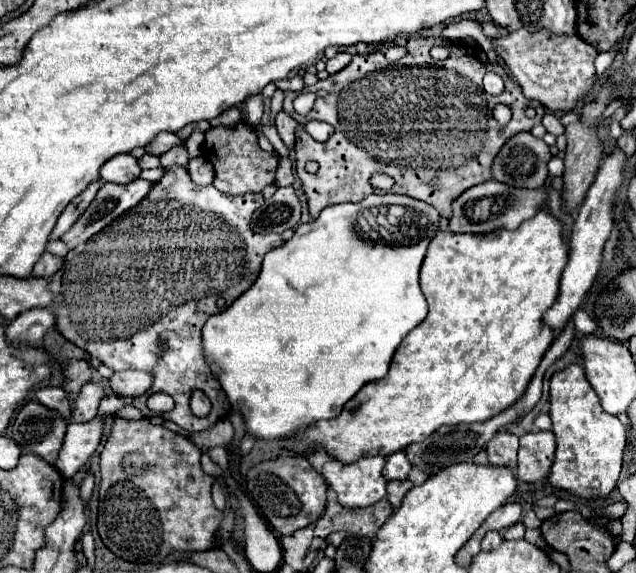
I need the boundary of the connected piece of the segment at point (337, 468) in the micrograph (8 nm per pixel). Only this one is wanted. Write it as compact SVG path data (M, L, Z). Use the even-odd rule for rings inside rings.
M381 455L361 457L351 465L329 459L323 465L321 475L337 493L337 501L345 509L363 509L385 497L387 481L381 477L385 457Z

